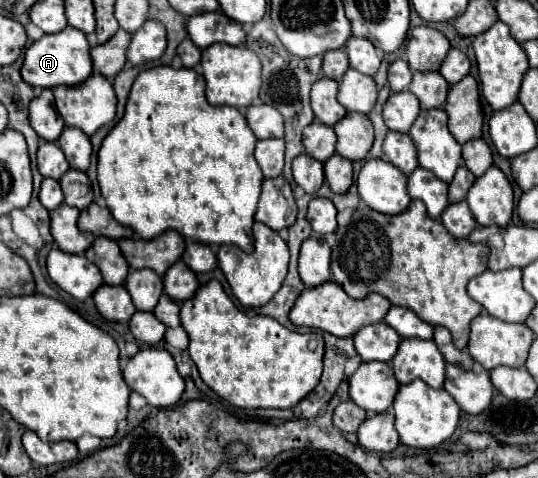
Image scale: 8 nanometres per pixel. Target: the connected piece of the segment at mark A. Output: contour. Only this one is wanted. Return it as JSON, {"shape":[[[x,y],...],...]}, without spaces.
{"shape":[[[66,26],[62,32],[44,34],[40,40],[30,44],[24,54],[22,78],[34,88],[56,88],[56,86],[76,86],[82,84],[92,74],[92,58],[90,58],[90,44],[86,34]]]}

